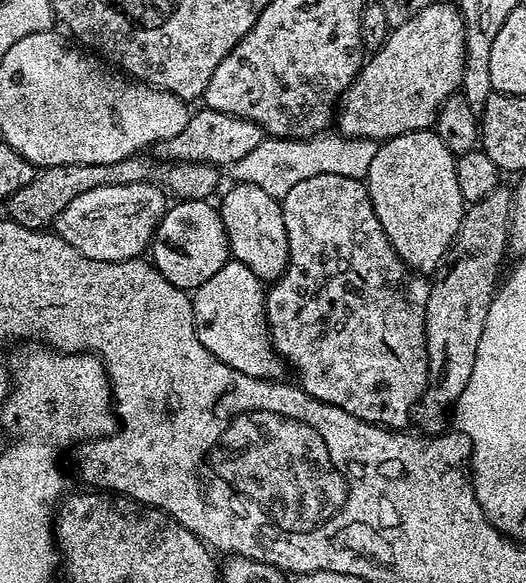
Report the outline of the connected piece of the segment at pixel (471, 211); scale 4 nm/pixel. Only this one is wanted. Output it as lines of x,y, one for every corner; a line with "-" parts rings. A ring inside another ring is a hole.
498,186
487,194
487,198
468,205
449,253
432,273
425,319
429,385
413,408
411,417
412,423
425,431
422,433
446,431
451,406
457,403
459,394
463,394
471,378
479,338
483,338
483,322
487,322
487,310
499,287
501,263
507,260
510,203
510,189

